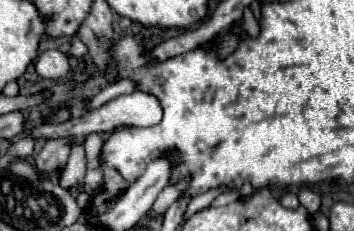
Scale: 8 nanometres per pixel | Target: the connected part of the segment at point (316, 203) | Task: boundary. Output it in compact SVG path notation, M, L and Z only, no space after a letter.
M301 188L299 202L301 202L301 206L305 206L309 210L309 214L317 214L319 208L321 208L321 196L311 192L309 188Z

